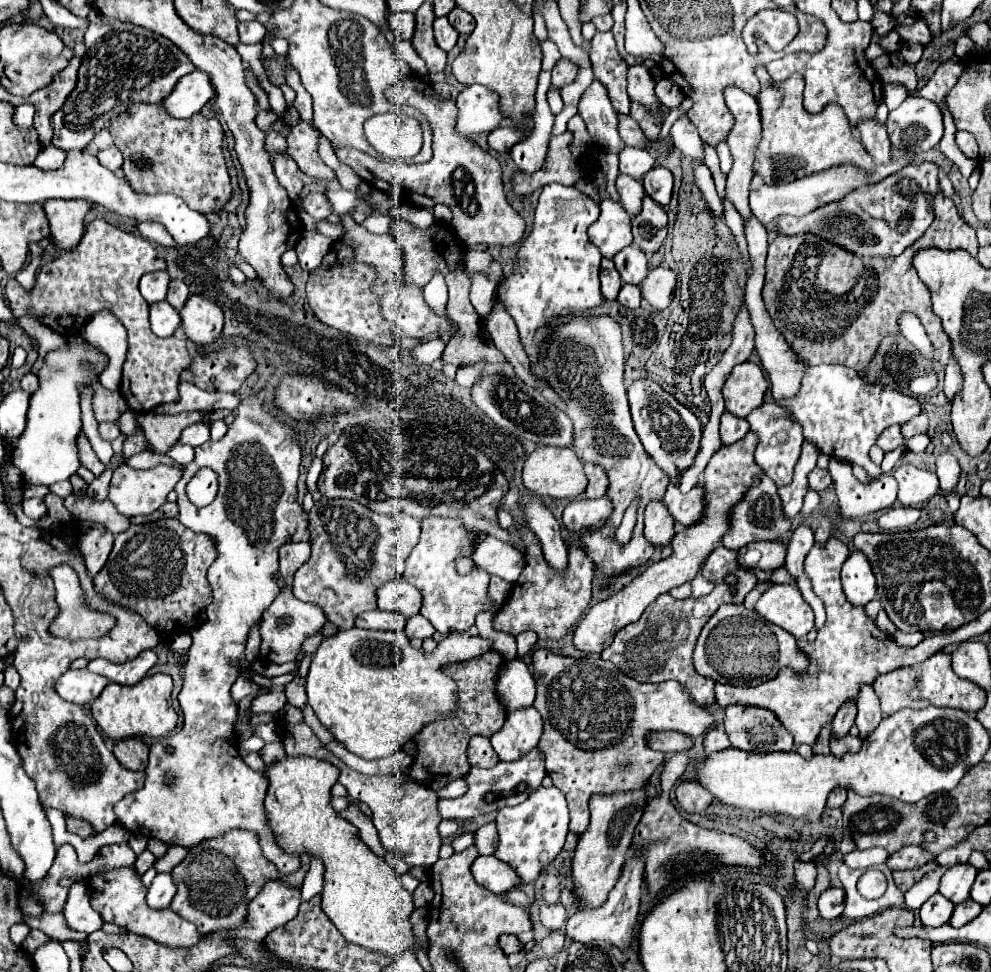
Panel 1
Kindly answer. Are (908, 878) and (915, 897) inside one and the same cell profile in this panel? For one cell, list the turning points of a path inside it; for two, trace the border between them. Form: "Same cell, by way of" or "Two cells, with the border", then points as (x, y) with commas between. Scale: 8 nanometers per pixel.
Two cells, with the border (904, 893), (910, 890), (911, 886), (920, 882), (925, 876), (934, 872), (937, 866)

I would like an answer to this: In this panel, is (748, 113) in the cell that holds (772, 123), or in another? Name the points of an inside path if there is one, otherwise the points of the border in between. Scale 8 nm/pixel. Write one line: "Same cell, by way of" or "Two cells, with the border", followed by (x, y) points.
Two cells, with the border (755, 174), (753, 168), (754, 157), (755, 152), (759, 147), (760, 139), (762, 139), (761, 115), (756, 95)

